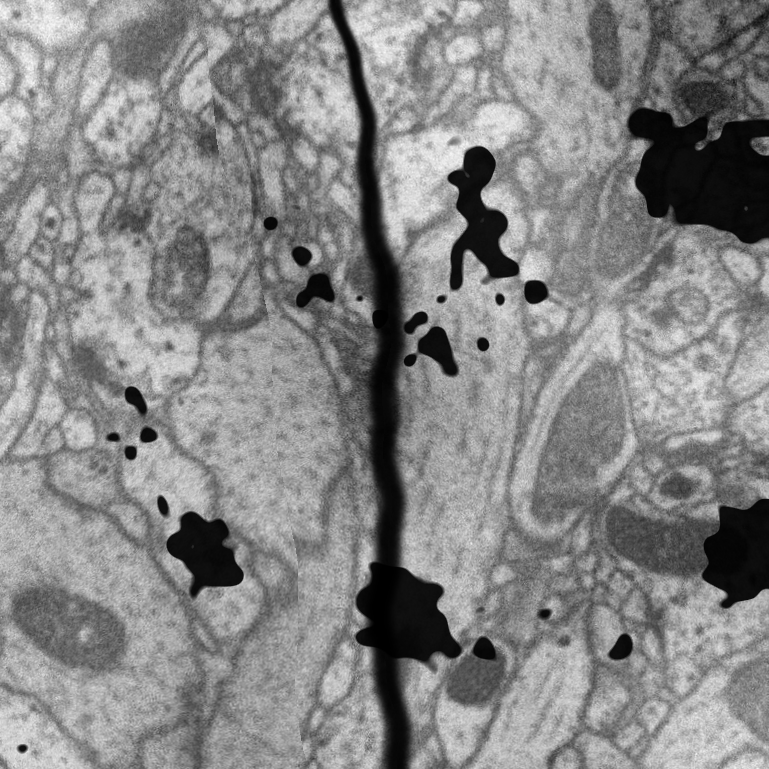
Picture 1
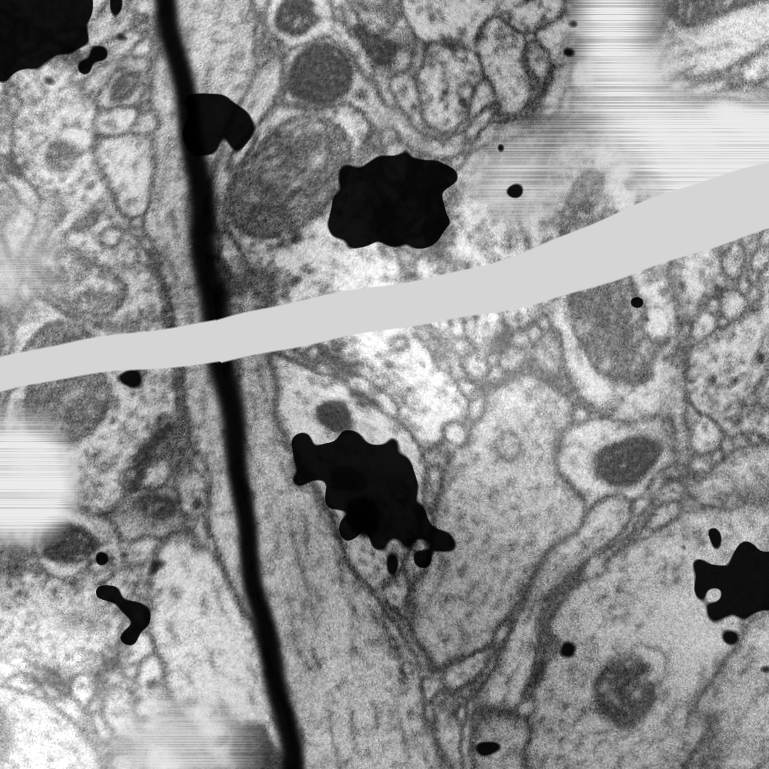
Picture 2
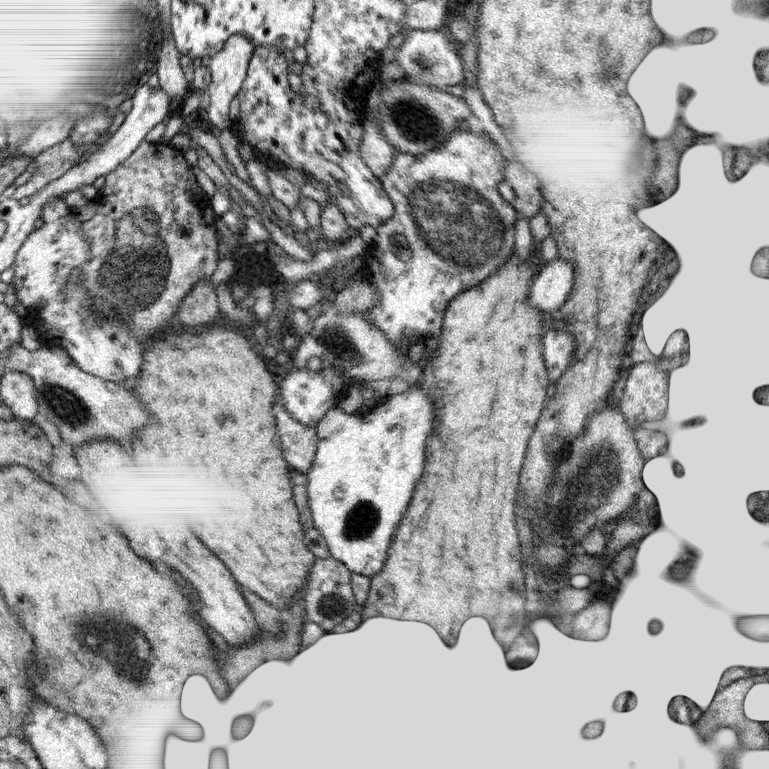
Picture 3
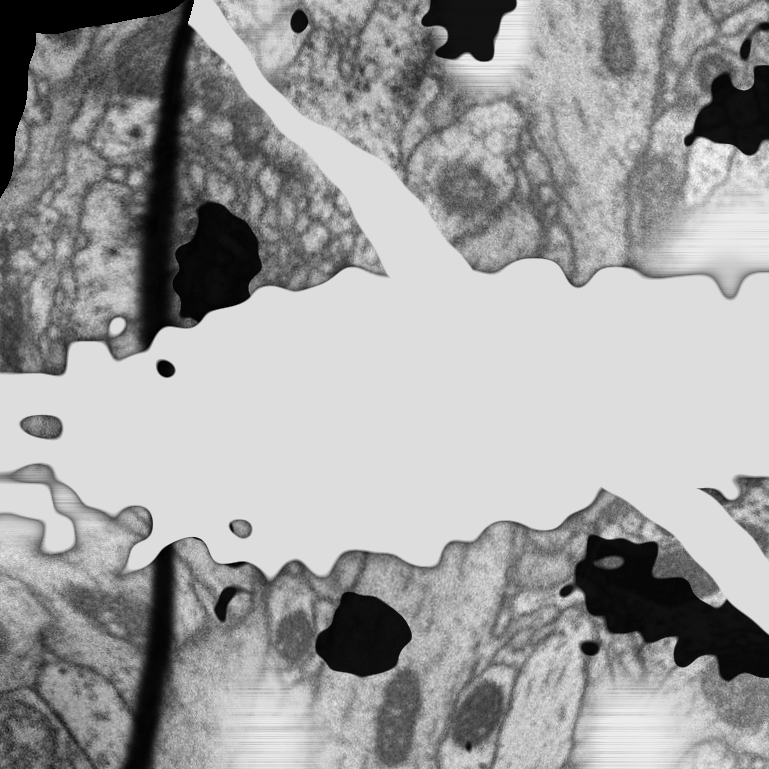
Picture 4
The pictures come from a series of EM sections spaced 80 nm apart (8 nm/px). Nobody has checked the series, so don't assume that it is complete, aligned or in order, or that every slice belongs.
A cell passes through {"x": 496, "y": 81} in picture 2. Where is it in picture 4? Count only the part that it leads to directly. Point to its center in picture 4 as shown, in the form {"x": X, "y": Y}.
{"x": 282, "y": 45}

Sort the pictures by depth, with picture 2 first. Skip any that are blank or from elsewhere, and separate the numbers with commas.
2, 3, 4, 1

